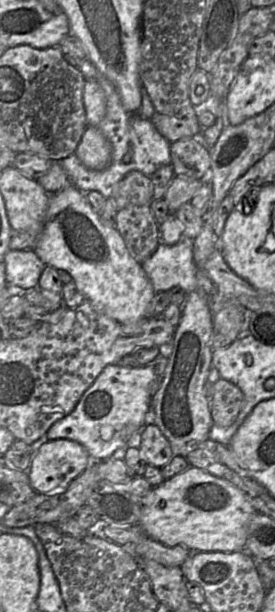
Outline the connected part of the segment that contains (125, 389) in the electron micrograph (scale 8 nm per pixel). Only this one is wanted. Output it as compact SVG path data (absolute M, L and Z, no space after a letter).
M153 362L138 367L107 365L83 393L73 411L56 421L45 436L48 440L70 439L79 442L95 461L108 459L118 450L140 447L155 379Z

